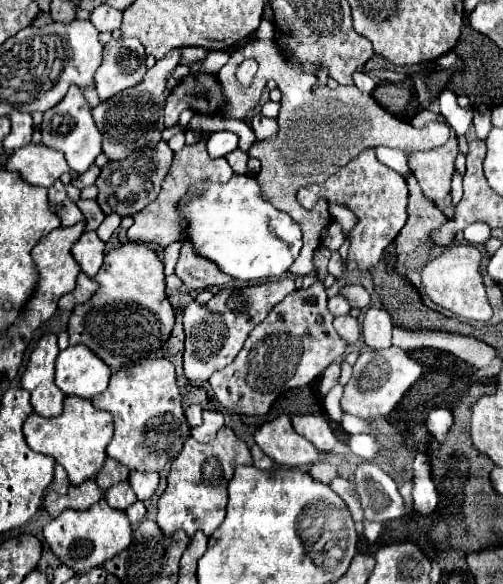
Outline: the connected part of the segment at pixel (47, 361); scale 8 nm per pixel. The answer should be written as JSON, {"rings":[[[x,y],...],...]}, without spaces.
{"rings":[[[46,333],[32,351],[22,375],[22,387],[30,391],[34,411],[44,417],[58,417],[62,413],[64,393],[54,383],[54,361],[58,353],[56,335]]]}

